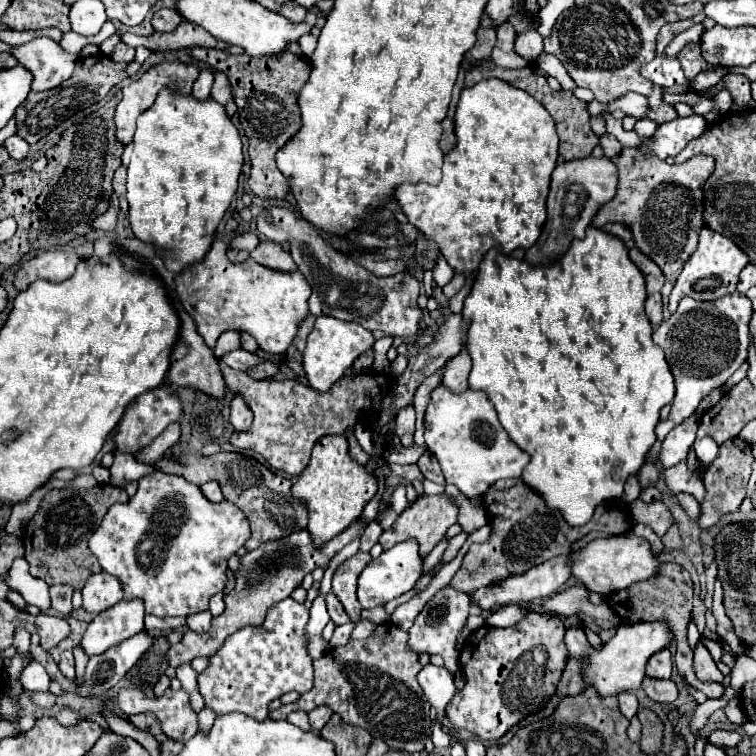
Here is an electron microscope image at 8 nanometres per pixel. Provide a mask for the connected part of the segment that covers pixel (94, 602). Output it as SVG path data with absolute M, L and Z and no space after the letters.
M106 571L94 573L88 577L82 589L82 599L86 611L100 613L122 599L122 585L118 579L114 579L114 575L106 575Z

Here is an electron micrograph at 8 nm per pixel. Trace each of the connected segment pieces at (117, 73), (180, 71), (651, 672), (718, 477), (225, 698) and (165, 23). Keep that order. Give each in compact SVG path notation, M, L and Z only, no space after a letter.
M94 55L94 57L84 57L76 61L76 69L72 73L72 77L62 83L60 87L48 89L48 91L40 91L28 93L26 103L22 103L16 111L16 127L18 127L18 135L22 139L26 139L30 145L34 145L36 141L40 141L42 137L46 137L54 127L58 127L60 123L64 123L66 119L70 119L74 113L98 103L100 99L106 97L106 93L122 83L128 75L124 73L126 63L114 63L108 55Z
M162 61L162 63L158 63L158 65L152 65L152 67L146 69L138 79L134 79L130 85L126 85L126 87L122 89L124 97L122 97L122 101L118 103L118 107L116 107L116 127L118 127L116 133L118 133L118 141L122 141L122 143L130 143L130 141L132 141L132 135L134 135L134 131L136 131L136 117L138 117L144 109L148 109L148 107L154 103L154 99L156 99L156 95L158 95L160 89L170 87L170 89L176 89L176 91L188 95L188 93L192 93L192 85L194 85L198 73L200 73L200 69L198 69L198 65L194 65L194 63Z
M668 649L654 653L646 665L646 675L656 679L668 679L672 673L672 655Z
M740 437L728 439L720 445L718 459L714 459L714 463L710 463L710 467L706 467L706 471L702 475L704 487L706 487L706 501L702 503L702 515L700 515L702 529L714 527L722 515L728 515L728 511L738 511L740 503L746 497L746 485L750 479L752 461L754 461L754 457L752 457L750 445L746 441L742 441Z
M292 597L276 603L260 627L244 627L230 635L224 645L208 657L208 667L200 673L200 693L216 715L244 713L256 721L268 717L268 703L288 691L310 691L314 683L312 659L304 643L308 609Z
M162 9L152 17L152 25L156 31L174 31L182 23L182 17L176 9Z

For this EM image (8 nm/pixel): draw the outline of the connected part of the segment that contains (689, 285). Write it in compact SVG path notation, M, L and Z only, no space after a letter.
M704 227L700 231L698 249L686 261L686 265L684 265L684 269L682 269L682 273L670 293L670 305L668 305L670 313L676 311L682 297L714 301L714 299L720 299L728 293L734 293L736 283L738 283L738 275L746 265L748 265L748 255L732 239L726 239L722 233L716 233L716 231L710 231L708 227Z

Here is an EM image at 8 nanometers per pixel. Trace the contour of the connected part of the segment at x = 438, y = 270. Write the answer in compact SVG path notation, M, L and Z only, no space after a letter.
M440 253L440 255L438 255L438 263L434 265L434 281L436 281L440 287L444 287L444 285L452 279L452 275L454 275L454 269L452 269L450 265L446 265L446 259L444 259L444 255Z

